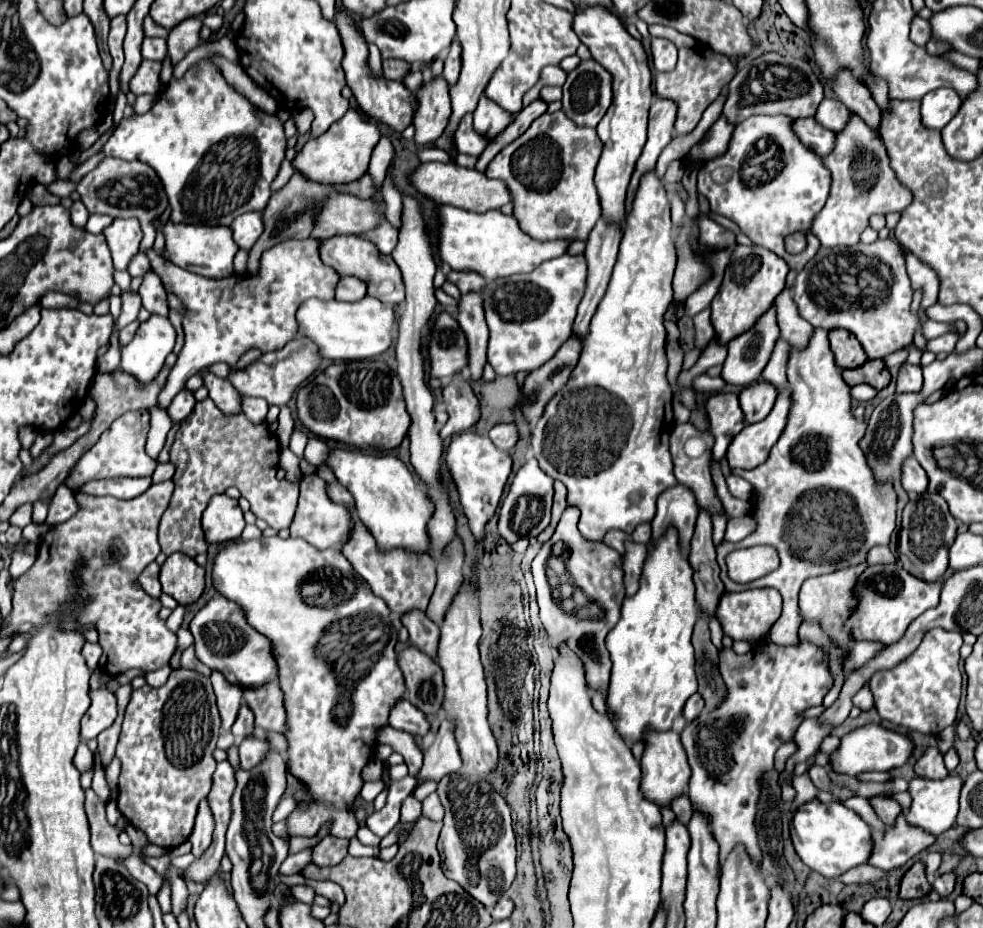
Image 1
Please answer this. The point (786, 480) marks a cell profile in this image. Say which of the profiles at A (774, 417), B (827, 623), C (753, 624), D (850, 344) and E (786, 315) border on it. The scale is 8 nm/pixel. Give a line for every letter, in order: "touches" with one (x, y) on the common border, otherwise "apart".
A: touches (775, 442)
B: touches (817, 576)
C: touches (764, 587)
D: touches (832, 353)
E: touches (806, 343)

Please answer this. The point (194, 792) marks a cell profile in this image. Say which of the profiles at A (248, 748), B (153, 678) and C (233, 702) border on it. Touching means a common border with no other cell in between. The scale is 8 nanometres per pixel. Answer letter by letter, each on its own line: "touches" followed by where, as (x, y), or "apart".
A: apart
B: touches (162, 685)
C: touches (216, 704)

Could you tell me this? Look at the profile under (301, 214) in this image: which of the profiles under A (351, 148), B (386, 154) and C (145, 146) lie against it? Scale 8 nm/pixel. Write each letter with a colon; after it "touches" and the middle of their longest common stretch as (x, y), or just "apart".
A: touches (327, 183)
B: touches (373, 180)
C: touches (268, 202)

